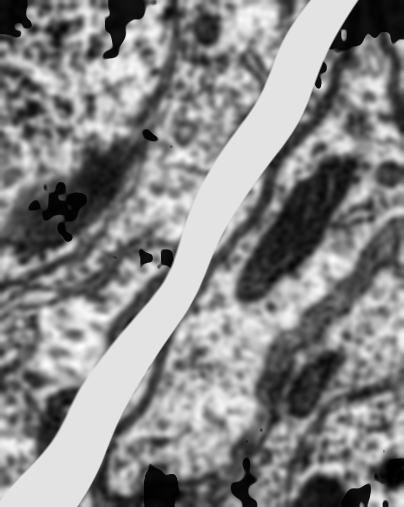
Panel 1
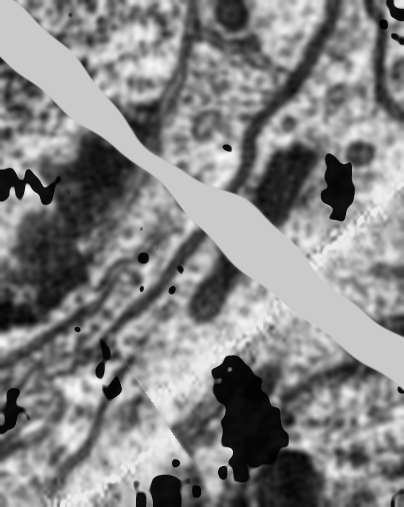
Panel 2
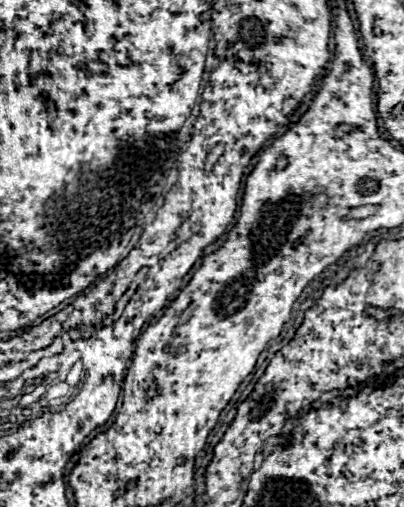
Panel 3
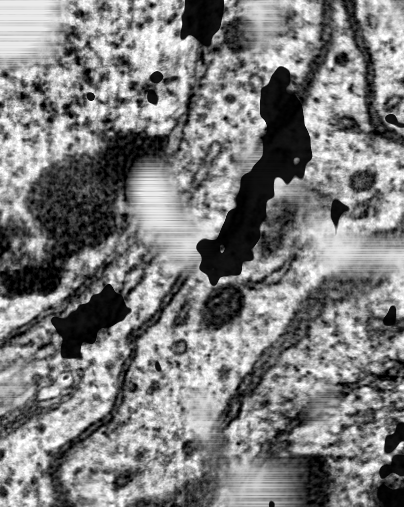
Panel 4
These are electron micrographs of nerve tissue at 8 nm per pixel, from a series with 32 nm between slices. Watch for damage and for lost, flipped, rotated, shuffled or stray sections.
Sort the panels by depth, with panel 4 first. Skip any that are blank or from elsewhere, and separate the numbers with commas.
4, 3, 2, 1

